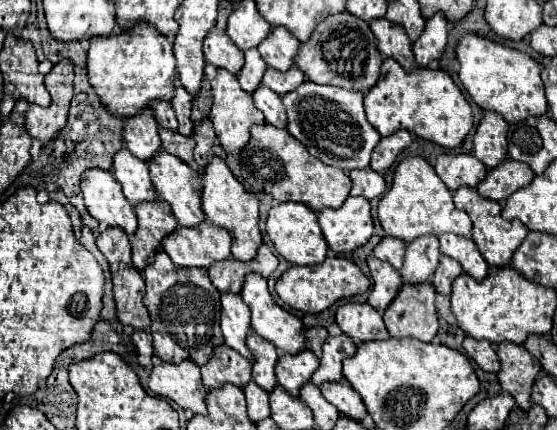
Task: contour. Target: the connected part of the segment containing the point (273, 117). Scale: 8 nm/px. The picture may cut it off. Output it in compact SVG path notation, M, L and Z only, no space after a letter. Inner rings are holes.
M259 87L253 93L253 103L255 107L265 115L265 121L275 125L275 127L285 127L287 125L287 117L285 117L285 107L281 103L281 95L267 89L267 87Z

